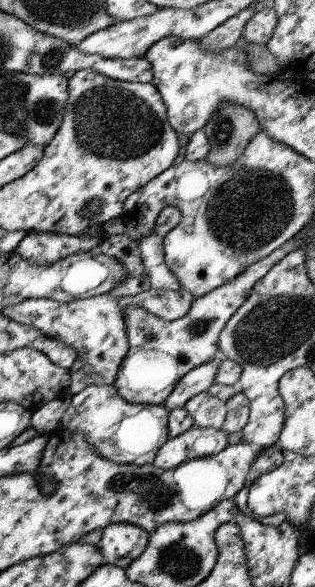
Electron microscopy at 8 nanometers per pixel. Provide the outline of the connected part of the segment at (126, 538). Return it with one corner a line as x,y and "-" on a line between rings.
115,523
107,527
98,548
104,564
126,569
145,550
150,534
129,523

